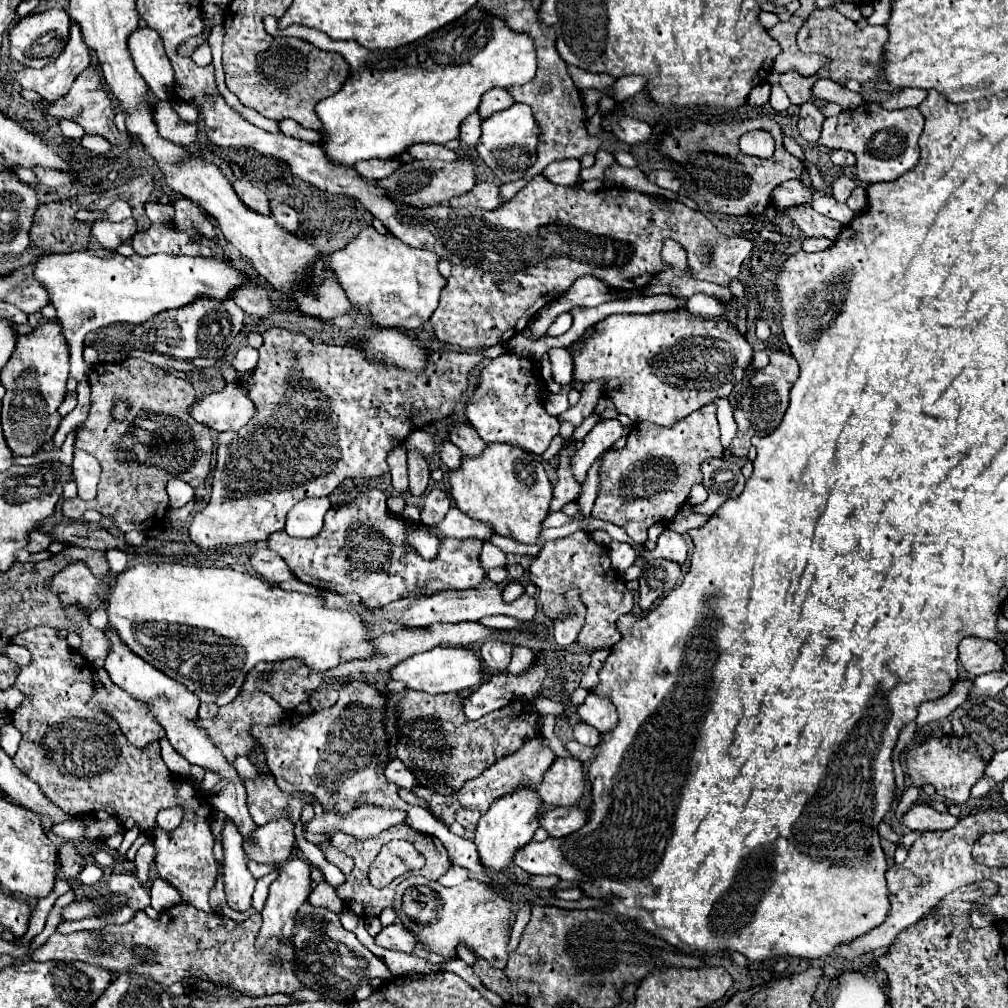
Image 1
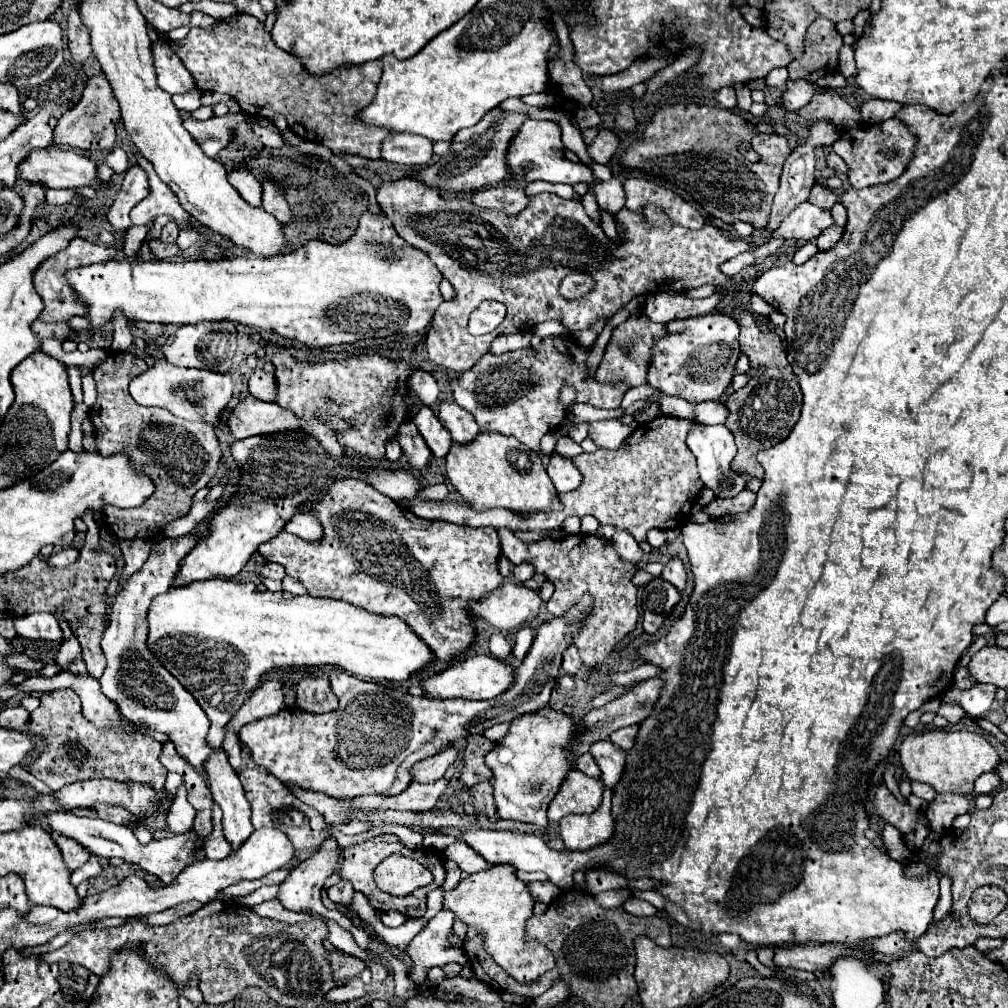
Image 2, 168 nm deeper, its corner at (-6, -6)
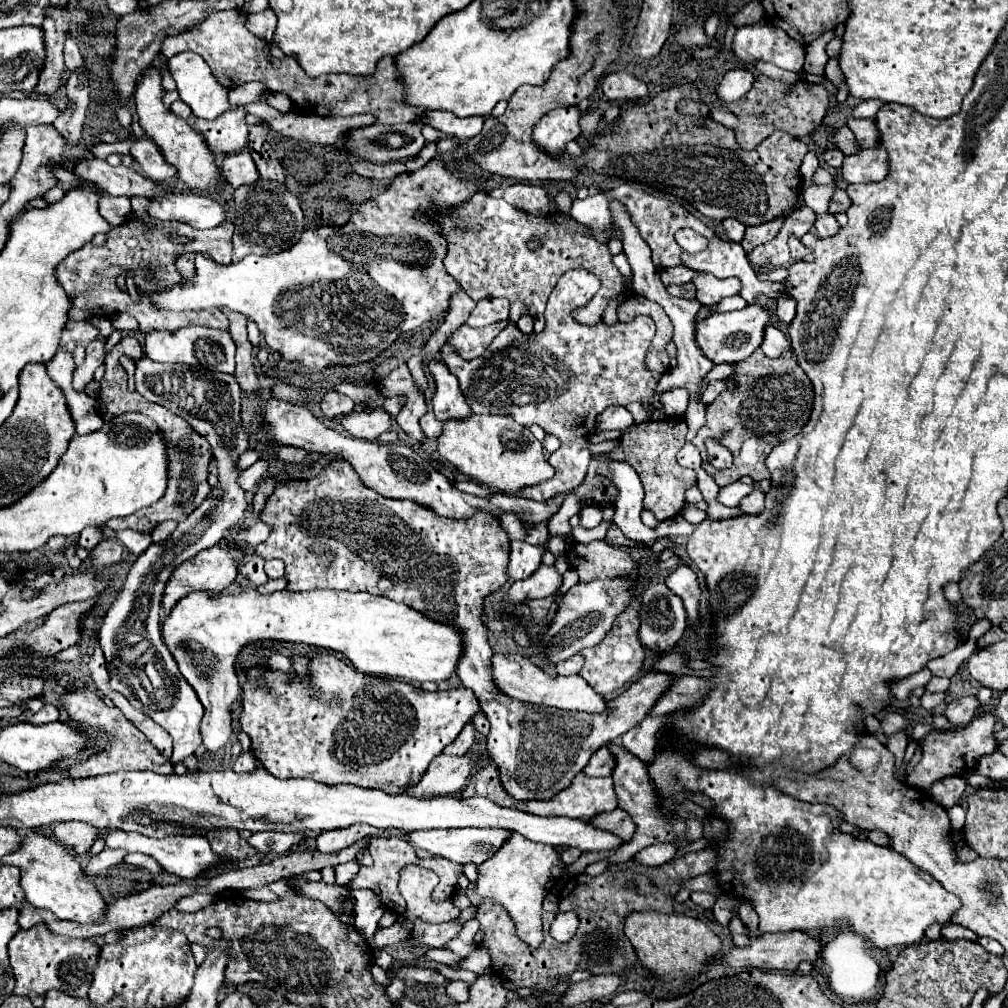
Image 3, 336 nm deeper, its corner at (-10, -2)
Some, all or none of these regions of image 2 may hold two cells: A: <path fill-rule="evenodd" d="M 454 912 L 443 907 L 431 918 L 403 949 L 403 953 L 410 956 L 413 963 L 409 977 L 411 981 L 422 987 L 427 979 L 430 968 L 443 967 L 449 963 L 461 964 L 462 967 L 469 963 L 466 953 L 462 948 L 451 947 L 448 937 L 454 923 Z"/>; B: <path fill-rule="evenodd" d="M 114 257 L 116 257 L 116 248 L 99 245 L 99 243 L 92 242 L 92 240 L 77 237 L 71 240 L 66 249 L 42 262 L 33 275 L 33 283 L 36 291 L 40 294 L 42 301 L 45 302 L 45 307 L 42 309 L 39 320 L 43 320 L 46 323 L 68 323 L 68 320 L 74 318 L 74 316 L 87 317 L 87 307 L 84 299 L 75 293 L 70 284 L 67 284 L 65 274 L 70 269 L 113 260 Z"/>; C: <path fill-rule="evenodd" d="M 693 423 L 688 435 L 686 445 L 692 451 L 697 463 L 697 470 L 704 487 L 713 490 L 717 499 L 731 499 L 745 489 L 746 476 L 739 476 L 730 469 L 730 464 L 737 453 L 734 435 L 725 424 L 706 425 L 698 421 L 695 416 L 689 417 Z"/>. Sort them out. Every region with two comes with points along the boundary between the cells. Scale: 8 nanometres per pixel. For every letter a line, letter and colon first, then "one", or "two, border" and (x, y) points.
A: one
B: one
C: one

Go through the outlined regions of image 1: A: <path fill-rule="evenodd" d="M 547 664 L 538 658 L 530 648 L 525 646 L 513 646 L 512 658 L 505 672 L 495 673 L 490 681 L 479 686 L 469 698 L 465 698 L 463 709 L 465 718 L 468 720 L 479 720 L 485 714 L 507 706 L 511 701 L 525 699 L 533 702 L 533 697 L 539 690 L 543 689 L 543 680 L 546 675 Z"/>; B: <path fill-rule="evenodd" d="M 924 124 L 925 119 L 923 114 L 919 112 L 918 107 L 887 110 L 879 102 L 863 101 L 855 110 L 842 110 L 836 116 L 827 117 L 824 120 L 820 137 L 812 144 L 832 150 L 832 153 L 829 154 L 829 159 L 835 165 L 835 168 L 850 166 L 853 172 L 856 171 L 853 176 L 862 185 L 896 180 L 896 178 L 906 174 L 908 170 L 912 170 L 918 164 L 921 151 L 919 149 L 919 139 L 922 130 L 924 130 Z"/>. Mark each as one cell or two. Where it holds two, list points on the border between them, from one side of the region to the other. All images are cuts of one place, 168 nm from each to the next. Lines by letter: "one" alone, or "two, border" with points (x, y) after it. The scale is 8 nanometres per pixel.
A: two, border (537, 657), (533, 666), (524, 673), (512, 674), (507, 672)
B: two, border (832, 151), (835, 149), (850, 151), (855, 157), (853, 169)

